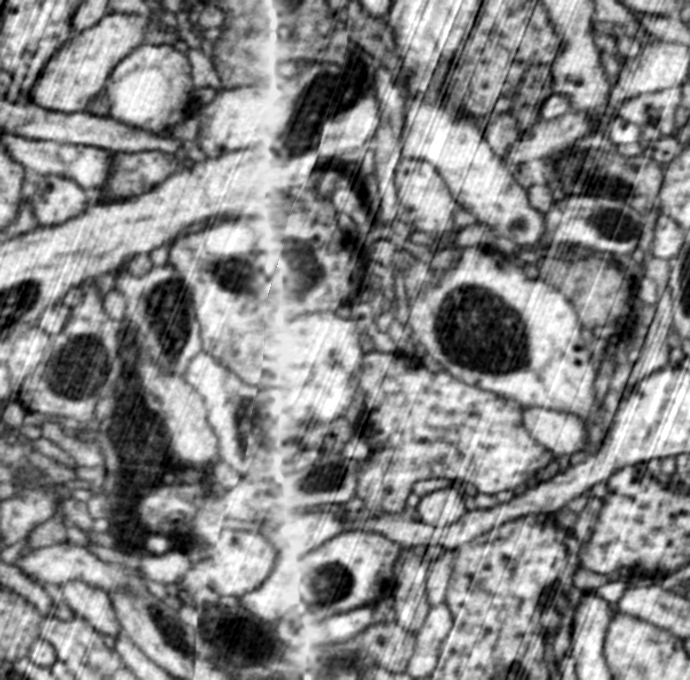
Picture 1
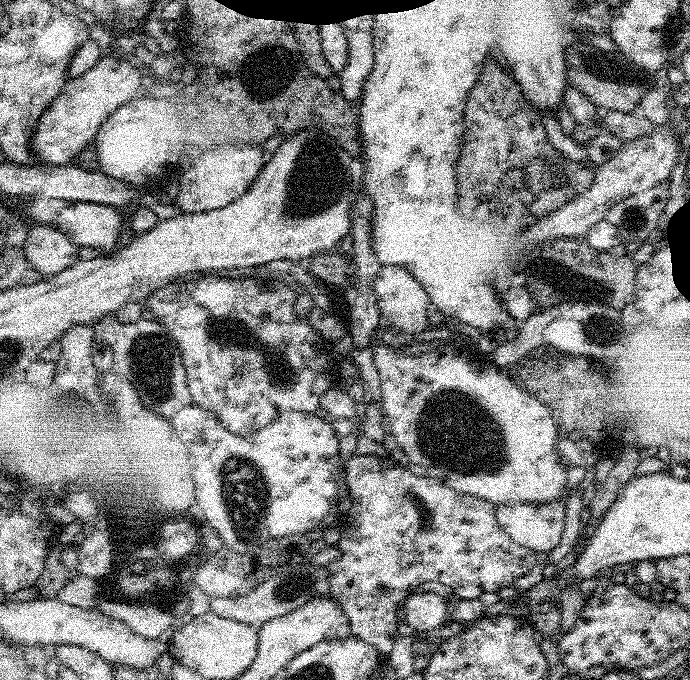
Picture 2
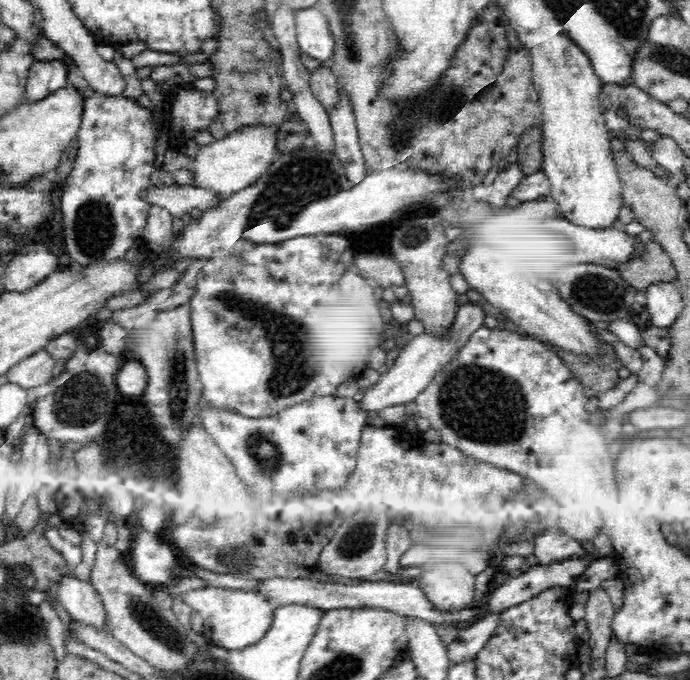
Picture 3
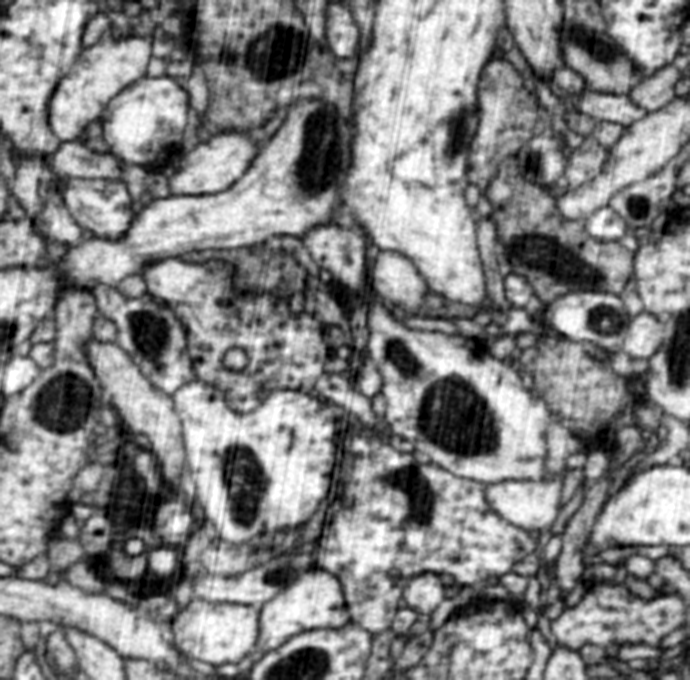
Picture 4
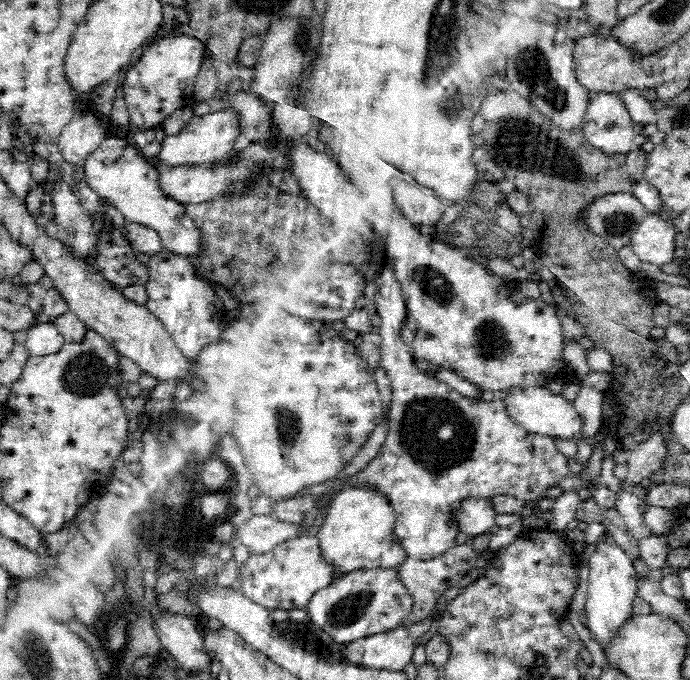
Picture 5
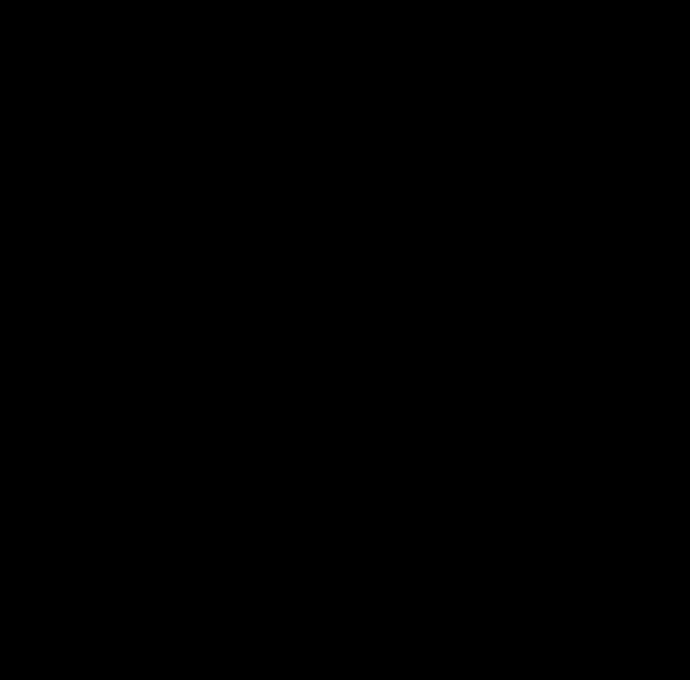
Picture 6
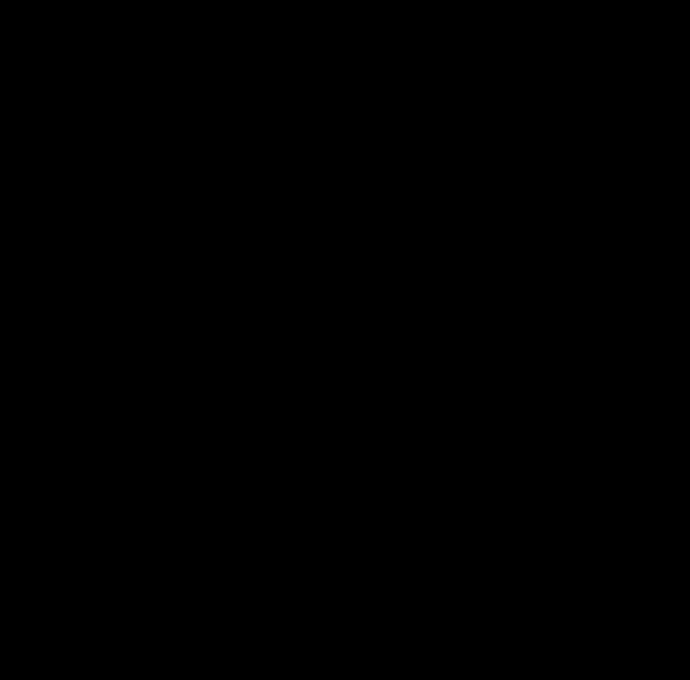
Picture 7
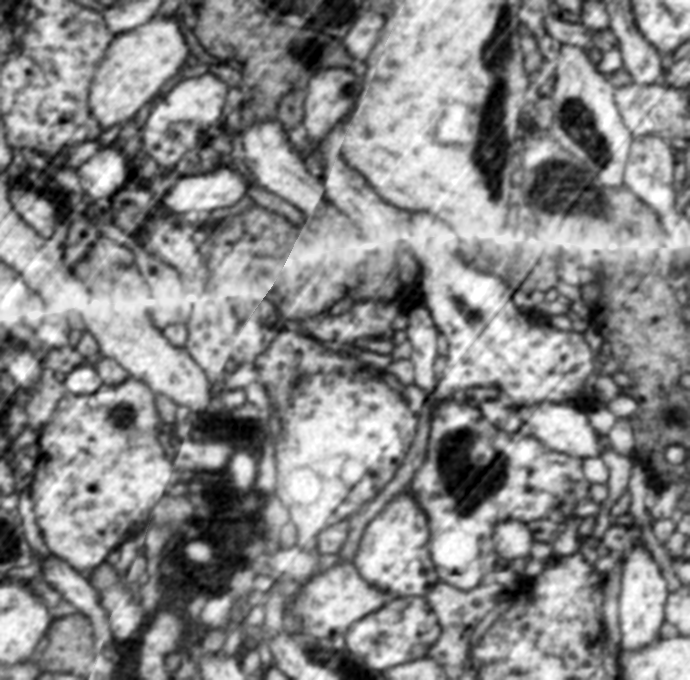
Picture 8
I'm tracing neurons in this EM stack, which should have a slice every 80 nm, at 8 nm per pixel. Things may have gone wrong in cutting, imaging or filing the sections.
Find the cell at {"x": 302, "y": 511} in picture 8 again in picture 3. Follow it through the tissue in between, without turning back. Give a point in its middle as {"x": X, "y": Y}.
{"x": 314, "y": 444}

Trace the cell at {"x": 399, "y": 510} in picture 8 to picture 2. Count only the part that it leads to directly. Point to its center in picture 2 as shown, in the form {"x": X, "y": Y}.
{"x": 279, "y": 640}

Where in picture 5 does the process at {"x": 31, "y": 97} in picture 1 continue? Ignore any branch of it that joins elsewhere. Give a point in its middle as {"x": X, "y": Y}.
{"x": 115, "y": 28}

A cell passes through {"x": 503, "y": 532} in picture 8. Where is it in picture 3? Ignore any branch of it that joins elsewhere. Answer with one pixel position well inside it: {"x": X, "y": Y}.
{"x": 448, "y": 586}

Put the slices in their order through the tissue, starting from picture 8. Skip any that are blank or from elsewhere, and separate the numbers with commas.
8, 5, 4, 2, 1, 3

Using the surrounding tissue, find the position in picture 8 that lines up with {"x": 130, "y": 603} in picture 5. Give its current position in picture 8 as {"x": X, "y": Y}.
{"x": 164, "y": 631}

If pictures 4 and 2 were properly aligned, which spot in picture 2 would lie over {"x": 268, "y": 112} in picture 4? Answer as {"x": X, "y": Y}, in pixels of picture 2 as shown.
{"x": 265, "y": 131}

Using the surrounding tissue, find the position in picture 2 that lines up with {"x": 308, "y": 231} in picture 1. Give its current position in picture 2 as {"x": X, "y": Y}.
{"x": 289, "y": 334}

